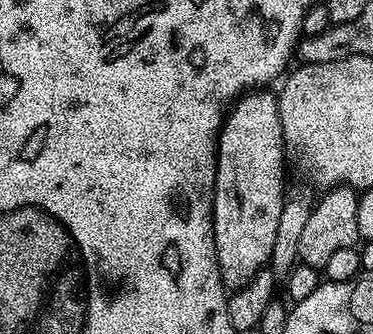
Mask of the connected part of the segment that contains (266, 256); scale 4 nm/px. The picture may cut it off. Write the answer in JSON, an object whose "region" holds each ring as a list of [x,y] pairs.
{"region":[[[249,91],[237,98],[228,110],[227,116],[221,122],[221,132],[217,134],[217,170],[215,171],[215,187],[213,188],[213,238],[215,239],[215,251],[221,278],[226,290],[241,289],[263,268],[270,264],[273,248],[275,247],[275,235],[279,228],[279,214],[283,212],[283,203],[287,192],[287,180],[285,181],[285,149],[287,142],[283,135],[283,123],[279,119],[279,103],[276,96],[269,91]]]}

